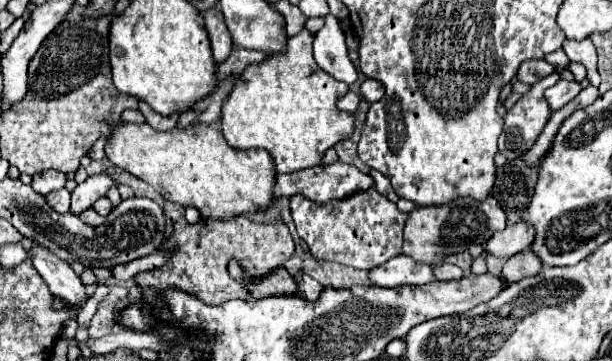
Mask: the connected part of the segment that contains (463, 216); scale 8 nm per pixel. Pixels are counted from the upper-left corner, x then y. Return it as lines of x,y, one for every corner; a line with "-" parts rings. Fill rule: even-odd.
494,197
484,201
474,199
456,199
444,207
416,207
404,227
404,255
412,257
414,261
438,265
450,253
456,253
456,247
468,245
484,245
494,231
506,227
506,215
500,209

